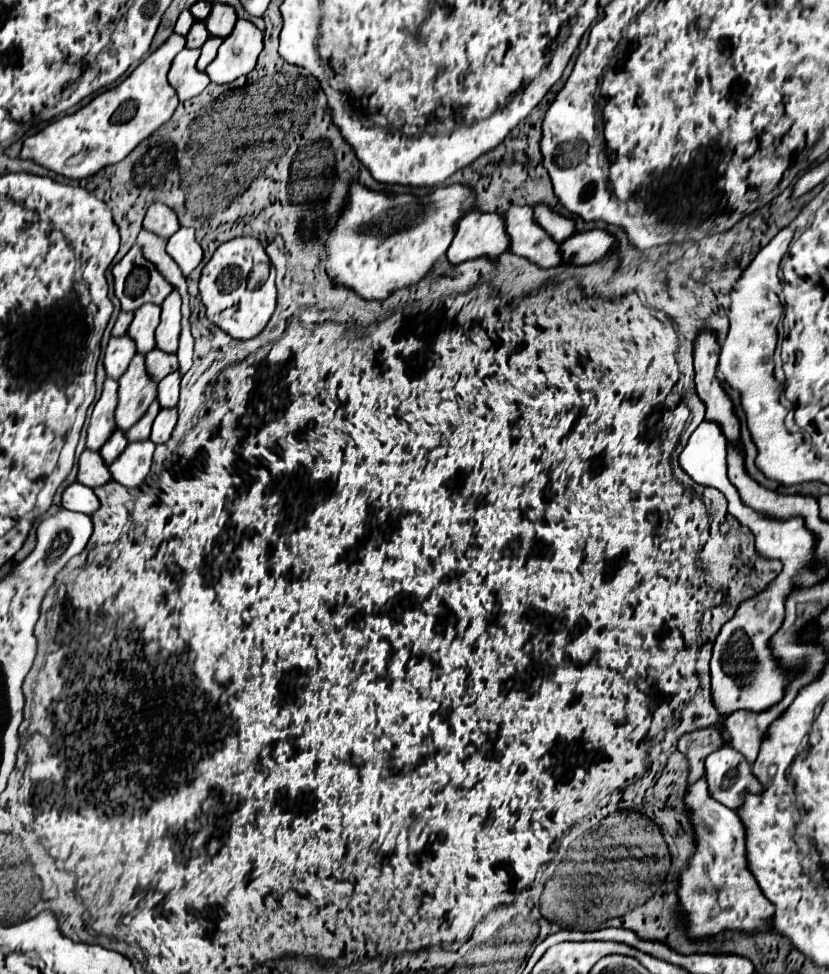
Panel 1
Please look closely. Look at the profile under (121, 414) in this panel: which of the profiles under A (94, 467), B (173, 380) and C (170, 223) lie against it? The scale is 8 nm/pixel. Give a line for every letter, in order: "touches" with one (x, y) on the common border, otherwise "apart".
A: apart
B: touches (156, 391)
C: apart

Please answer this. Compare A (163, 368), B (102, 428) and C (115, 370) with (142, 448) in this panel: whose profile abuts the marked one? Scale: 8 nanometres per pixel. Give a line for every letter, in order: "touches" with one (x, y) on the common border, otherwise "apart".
A: apart
B: apart
C: apart

